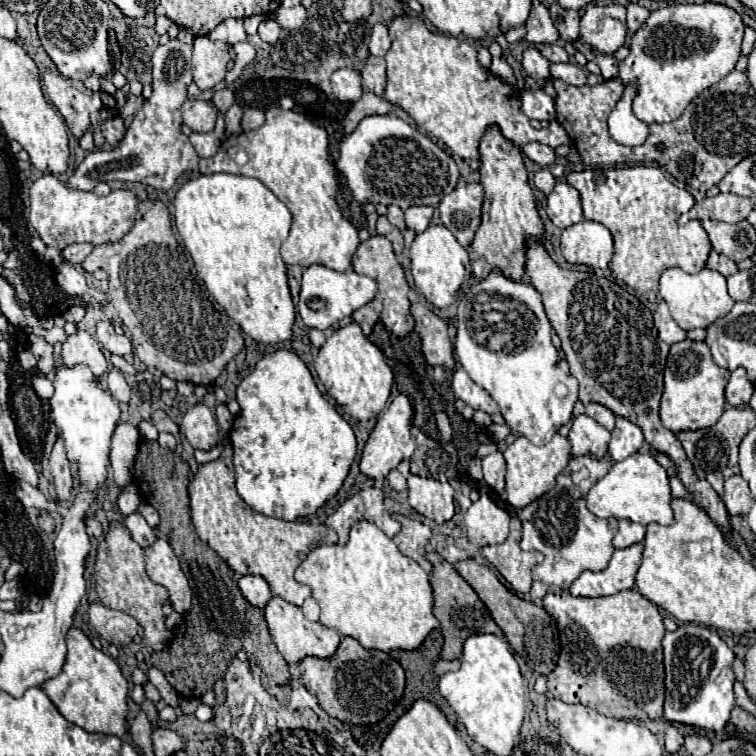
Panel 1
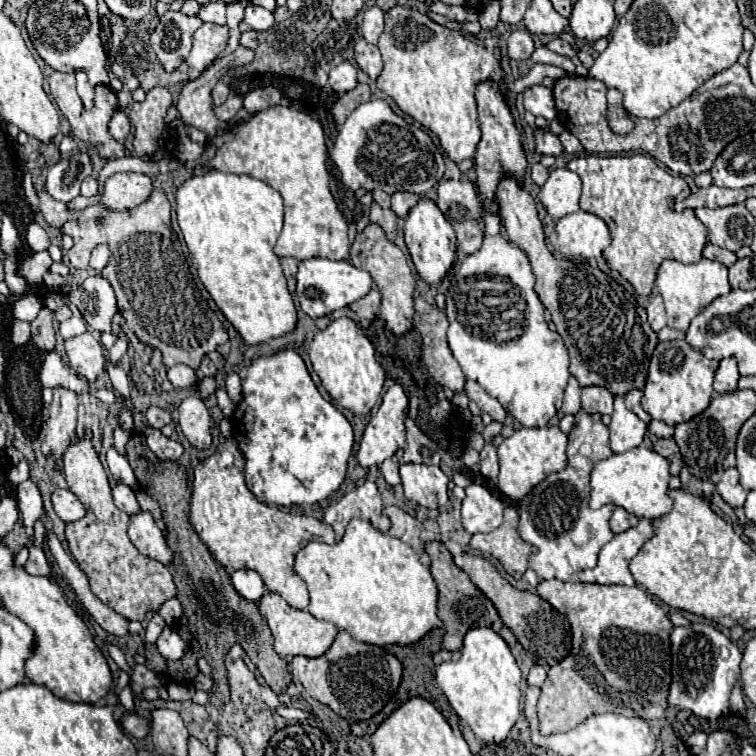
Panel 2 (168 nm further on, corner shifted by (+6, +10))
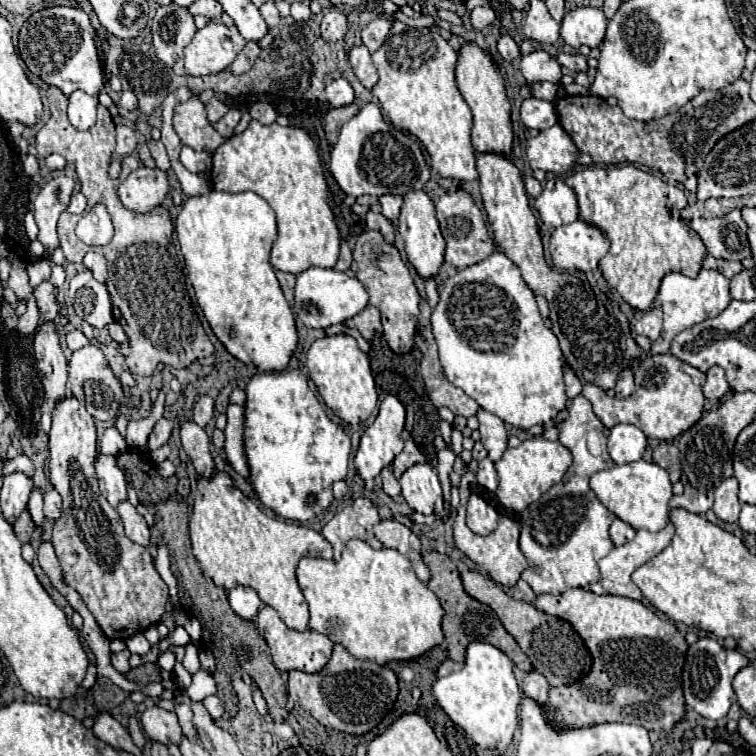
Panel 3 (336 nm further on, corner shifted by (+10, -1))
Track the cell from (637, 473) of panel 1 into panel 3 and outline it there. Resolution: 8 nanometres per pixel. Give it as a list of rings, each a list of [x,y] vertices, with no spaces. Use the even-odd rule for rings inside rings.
[[[640,459],[620,467],[614,465],[610,469],[594,473],[590,477],[590,487],[608,511],[612,511],[622,521],[630,523],[634,529],[660,531],[668,523],[668,515],[670,515],[668,501],[672,497],[672,485],[668,473],[662,467],[656,467],[656,463],[648,463]]]

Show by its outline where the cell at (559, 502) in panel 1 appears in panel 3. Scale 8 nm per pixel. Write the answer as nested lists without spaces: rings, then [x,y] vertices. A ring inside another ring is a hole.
[[[582,395],[568,401],[568,411],[570,411],[570,417],[562,425],[558,425],[558,429],[560,429],[560,439],[558,441],[566,449],[570,449],[570,453],[574,457],[574,463],[568,467],[564,479],[558,485],[554,485],[550,491],[540,495],[540,499],[536,503],[532,503],[532,509],[528,507],[526,511],[520,513],[520,529],[522,529],[520,549],[526,555],[526,559],[530,563],[534,563],[534,567],[538,569],[538,577],[540,577],[536,583],[534,581],[530,583],[534,587],[536,595],[542,595],[542,593],[558,595],[558,593],[562,593],[566,589],[572,589],[572,587],[584,587],[584,585],[596,583],[600,579],[598,559],[608,555],[614,547],[614,543],[608,535],[608,527],[614,521],[614,513],[610,513],[596,499],[596,495],[590,493],[590,487],[588,487],[590,475],[614,465],[614,461],[610,459],[607,450],[607,437],[603,432],[605,427],[600,423],[600,419],[594,415],[592,405],[588,403],[588,399],[584,399]]]

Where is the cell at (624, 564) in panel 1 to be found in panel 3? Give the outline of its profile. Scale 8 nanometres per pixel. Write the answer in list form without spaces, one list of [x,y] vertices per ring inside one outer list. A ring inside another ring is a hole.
[[[668,523],[662,531],[646,531],[646,529],[638,529],[636,531],[636,537],[620,547],[614,547],[604,559],[598,561],[598,567],[600,567],[600,581],[596,585],[590,585],[590,589],[598,595],[622,595],[622,597],[630,597],[630,599],[642,599],[642,591],[632,583],[632,573],[644,565],[648,559],[652,559],[654,555],[658,555],[670,541],[672,541],[672,535],[674,535],[674,525]]]

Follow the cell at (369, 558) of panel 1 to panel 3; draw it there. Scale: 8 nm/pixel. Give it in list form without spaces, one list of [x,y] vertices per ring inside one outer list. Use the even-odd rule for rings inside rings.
[[[350,539],[344,545],[340,561],[326,561],[322,557],[304,557],[296,567],[296,579],[310,605],[310,629],[328,635],[334,643],[344,645],[356,659],[370,659],[374,663],[406,661],[420,657],[434,645],[444,641],[440,621],[442,605],[438,597],[414,575],[412,563],[394,549],[372,549],[362,539]]]

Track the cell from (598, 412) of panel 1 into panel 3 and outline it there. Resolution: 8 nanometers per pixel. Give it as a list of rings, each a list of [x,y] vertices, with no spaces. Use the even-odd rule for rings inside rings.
[[[670,353],[646,355],[636,369],[636,391],[632,397],[616,399],[590,383],[584,385],[582,395],[592,403],[596,417],[608,429],[614,427],[616,423],[632,423],[640,427],[646,433],[646,437],[672,441],[702,417],[704,401],[706,401],[702,395],[704,381],[706,381],[706,373],[676,359]]]

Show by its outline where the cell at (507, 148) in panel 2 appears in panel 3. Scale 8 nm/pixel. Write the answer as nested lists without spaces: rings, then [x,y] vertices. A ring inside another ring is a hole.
[[[468,43],[460,49],[456,65],[456,83],[472,109],[474,127],[472,127],[472,145],[476,153],[496,153],[512,157],[512,121],[510,121],[510,103],[504,91],[504,77],[494,65],[490,55],[486,55],[478,45]]]

